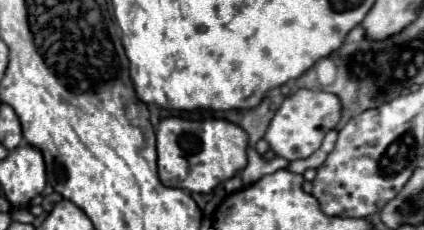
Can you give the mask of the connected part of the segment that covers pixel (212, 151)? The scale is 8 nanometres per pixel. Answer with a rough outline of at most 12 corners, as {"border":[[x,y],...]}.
{"border":[[161,118],[165,186],[207,194],[247,164],[219,118]]}

